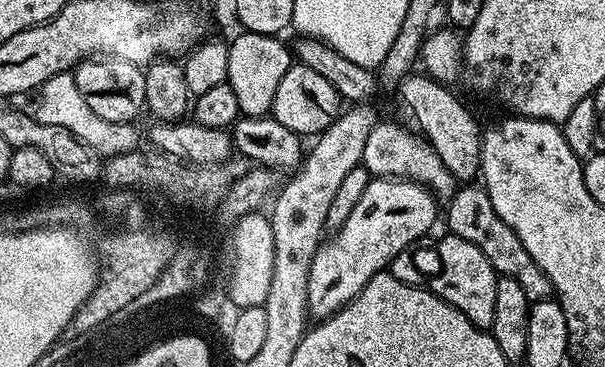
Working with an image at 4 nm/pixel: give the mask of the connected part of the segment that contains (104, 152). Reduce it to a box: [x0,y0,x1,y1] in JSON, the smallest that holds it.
[33,72,140,158]

